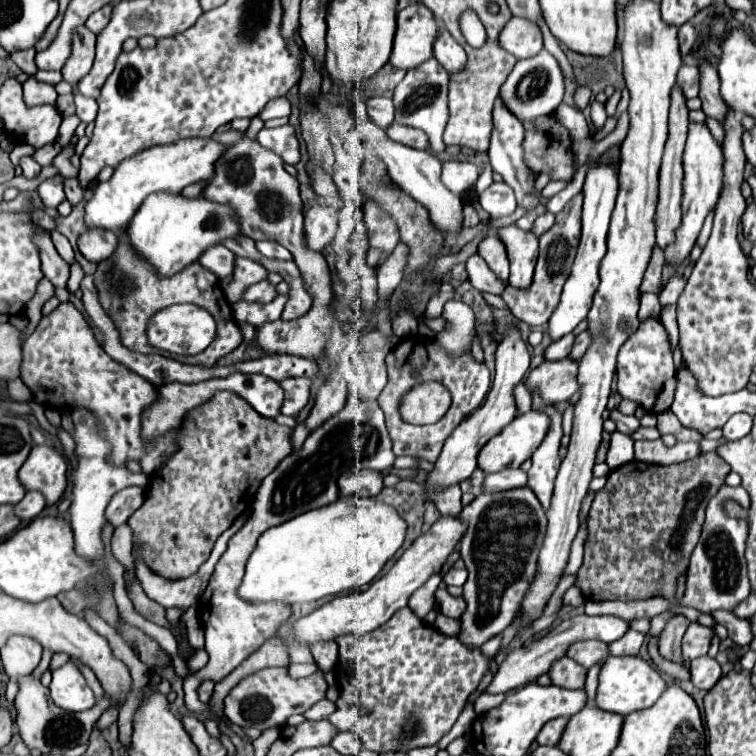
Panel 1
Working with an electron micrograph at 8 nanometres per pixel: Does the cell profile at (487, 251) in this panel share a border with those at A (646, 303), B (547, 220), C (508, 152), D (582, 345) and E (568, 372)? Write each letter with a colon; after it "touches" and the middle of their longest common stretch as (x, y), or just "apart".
A: apart
B: apart
C: apart
D: apart
E: apart

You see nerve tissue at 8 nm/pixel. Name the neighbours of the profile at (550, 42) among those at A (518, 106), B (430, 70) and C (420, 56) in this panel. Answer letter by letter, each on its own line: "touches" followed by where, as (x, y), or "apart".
A: touches (557, 62)
B: apart
C: apart

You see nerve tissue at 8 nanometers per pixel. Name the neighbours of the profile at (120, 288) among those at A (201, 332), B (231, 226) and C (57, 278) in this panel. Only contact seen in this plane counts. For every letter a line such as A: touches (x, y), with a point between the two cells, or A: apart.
A: touches (178, 303)
B: touches (149, 263)
C: apart

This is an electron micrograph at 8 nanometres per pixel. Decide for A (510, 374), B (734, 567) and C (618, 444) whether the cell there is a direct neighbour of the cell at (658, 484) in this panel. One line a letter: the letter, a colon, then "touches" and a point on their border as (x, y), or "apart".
A: apart
B: touches (701, 528)
C: touches (622, 465)

